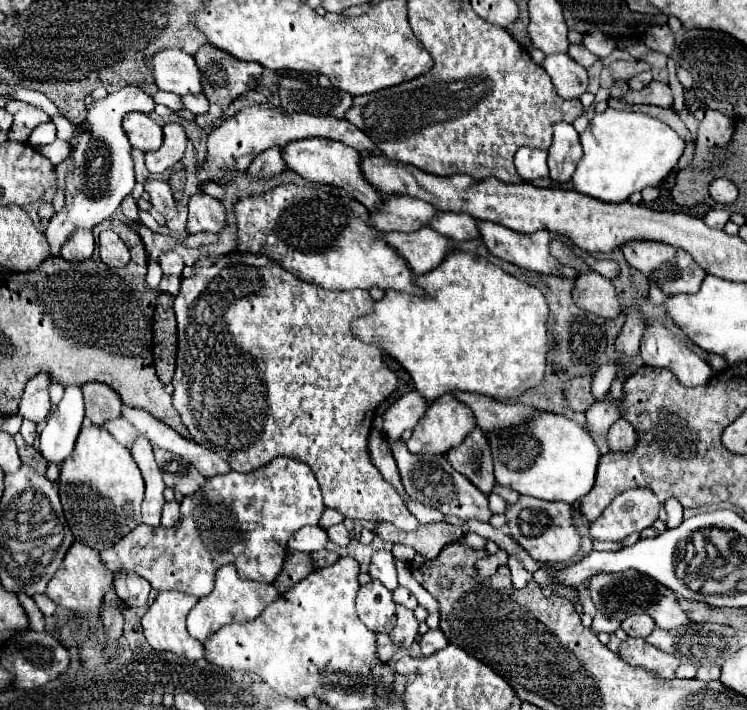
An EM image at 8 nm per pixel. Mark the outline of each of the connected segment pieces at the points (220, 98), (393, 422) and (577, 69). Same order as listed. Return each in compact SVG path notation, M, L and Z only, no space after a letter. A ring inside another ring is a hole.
M203 44L199 48L199 52L195 54L195 62L197 62L197 68L201 72L201 84L203 84L203 94L207 96L209 100L209 110L201 116L195 116L195 122L199 124L199 128L209 128L213 126L221 114L227 110L227 106L237 100L241 94L257 88L259 84L259 78L261 78L261 72L263 72L263 66L261 64L255 64L255 62L243 62L243 60L237 60L237 58L231 58L227 52L221 52L209 44Z
M417 390L407 392L385 412L383 434L391 440L399 440L405 430L415 428L415 424L423 418L427 408L429 408L427 400Z
M557 52L545 56L543 68L551 76L557 94L563 98L579 98L587 90L587 70L569 54Z

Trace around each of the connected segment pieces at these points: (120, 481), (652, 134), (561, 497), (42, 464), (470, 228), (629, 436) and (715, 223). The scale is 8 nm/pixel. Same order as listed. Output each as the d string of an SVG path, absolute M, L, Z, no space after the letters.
M89 426L81 430L73 454L61 464L57 488L67 524L75 540L85 546L95 550L113 546L141 522L145 492L141 470L129 448L119 444L105 428Z
M615 108L593 116L589 128L581 134L581 144L583 158L571 178L573 190L607 204L623 204L633 192L659 186L685 150L683 138L665 122L647 114Z
M543 412L527 424L489 434L487 438L495 464L495 478L501 486L525 496L567 504L577 504L593 488L601 450L583 426L565 416Z
M25 446L18 449L21 461L32 465L41 475L46 474L47 462L33 446Z
M443 212L441 216L437 216L437 220L431 224L431 228L435 228L437 232L443 232L445 236L453 238L453 240L479 240L479 228L477 228L477 220L469 214L455 214L455 212Z
M619 418L611 428L609 428L609 434L607 434L607 440L609 440L609 448L613 452L629 452L635 448L635 444L639 442L639 436L637 436L637 430L623 418Z
M709 210L703 220L711 228L723 228L729 222L729 218L731 218L729 210Z

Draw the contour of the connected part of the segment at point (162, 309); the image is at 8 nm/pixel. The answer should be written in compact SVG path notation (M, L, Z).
M161 294L157 298L157 308L153 316L153 354L155 354L155 368L159 380L167 386L171 384L173 370L175 370L175 354L177 354L177 322L173 312L173 296Z

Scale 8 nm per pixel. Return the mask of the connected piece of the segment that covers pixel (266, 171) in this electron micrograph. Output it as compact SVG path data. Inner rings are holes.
M275 146L275 148L267 148L265 152L261 152L249 166L249 174L253 178L257 176L263 176L263 178L269 178L269 176L275 176L275 174L281 174L283 170L287 170L287 164L281 156L281 146Z

